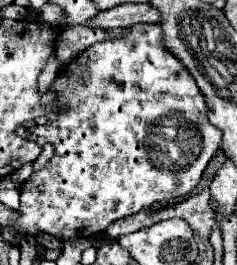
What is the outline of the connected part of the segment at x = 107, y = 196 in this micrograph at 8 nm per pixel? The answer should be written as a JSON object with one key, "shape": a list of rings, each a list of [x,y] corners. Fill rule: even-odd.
{"shape":[[[137,24],[135,28],[131,28],[131,32],[123,38],[107,38],[101,42],[95,42],[93,46],[89,46],[85,52],[81,52],[77,58],[73,58],[63,70],[61,74],[55,78],[55,82],[49,86],[51,92],[55,92],[57,102],[63,106],[57,114],[55,122],[47,122],[45,126],[33,126],[29,128],[31,134],[35,136],[43,136],[49,144],[53,144],[53,156],[51,160],[39,170],[33,172],[31,178],[27,182],[23,182],[21,186],[21,206],[19,206],[19,218],[17,218],[17,232],[19,234],[29,234],[29,236],[37,236],[37,234],[51,234],[59,240],[71,240],[71,238],[87,238],[93,234],[103,232],[109,224],[113,224],[115,220],[127,218],[131,214],[137,214],[145,208],[151,208],[151,204],[155,202],[171,202],[179,196],[189,194],[201,180],[201,174],[205,170],[205,166],[209,164],[209,160],[213,158],[213,154],[219,150],[221,146],[221,130],[215,128],[209,120],[207,120],[207,106],[205,106],[205,96],[199,92],[195,80],[191,78],[191,74],[185,70],[185,66],[163,48],[163,32],[159,28],[159,24]],[[163,126],[183,126],[183,132],[177,130],[177,136],[171,138],[171,134],[163,134]]]}

